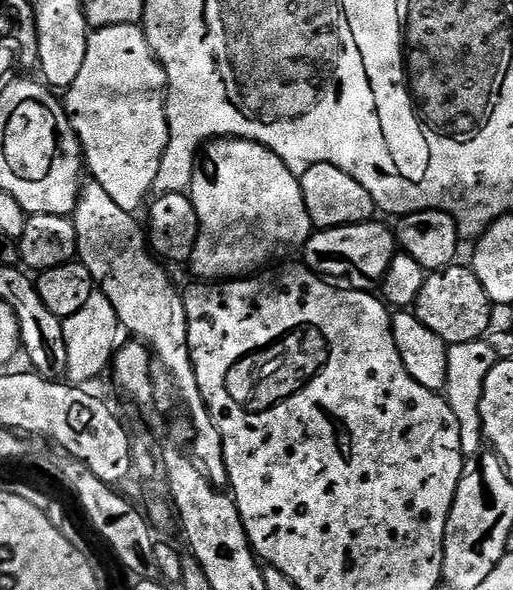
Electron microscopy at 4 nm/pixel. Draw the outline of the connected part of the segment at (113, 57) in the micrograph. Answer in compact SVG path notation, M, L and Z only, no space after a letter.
M111 25L93 29L87 43L87 56L75 83L64 90L63 104L71 127L81 144L83 165L94 177L96 188L119 207L137 211L141 201L148 202L153 193L155 175L169 142L169 124L165 114L167 82L165 68L153 54L141 25Z

